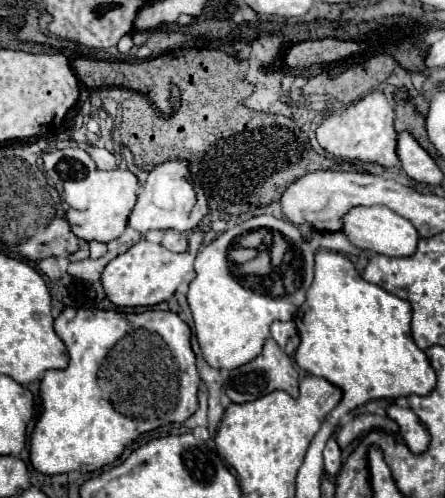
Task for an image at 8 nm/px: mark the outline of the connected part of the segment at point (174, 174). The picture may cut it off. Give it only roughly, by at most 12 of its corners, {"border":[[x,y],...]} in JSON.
{"border":[[186,159],[156,165],[128,225],[190,229],[196,191]]}

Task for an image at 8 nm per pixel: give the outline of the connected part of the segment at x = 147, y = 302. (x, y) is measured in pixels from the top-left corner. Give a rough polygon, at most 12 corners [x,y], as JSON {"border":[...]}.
{"border":[[138,241],[100,281],[118,307],[168,301],[194,255]]}

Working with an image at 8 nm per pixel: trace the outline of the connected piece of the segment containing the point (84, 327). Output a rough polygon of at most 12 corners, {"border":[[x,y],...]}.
{"border":[[66,307],[30,463],[114,463],[198,409],[172,311]]}

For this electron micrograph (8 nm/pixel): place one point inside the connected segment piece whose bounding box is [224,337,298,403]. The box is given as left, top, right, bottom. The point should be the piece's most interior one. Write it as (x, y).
(272, 369)

